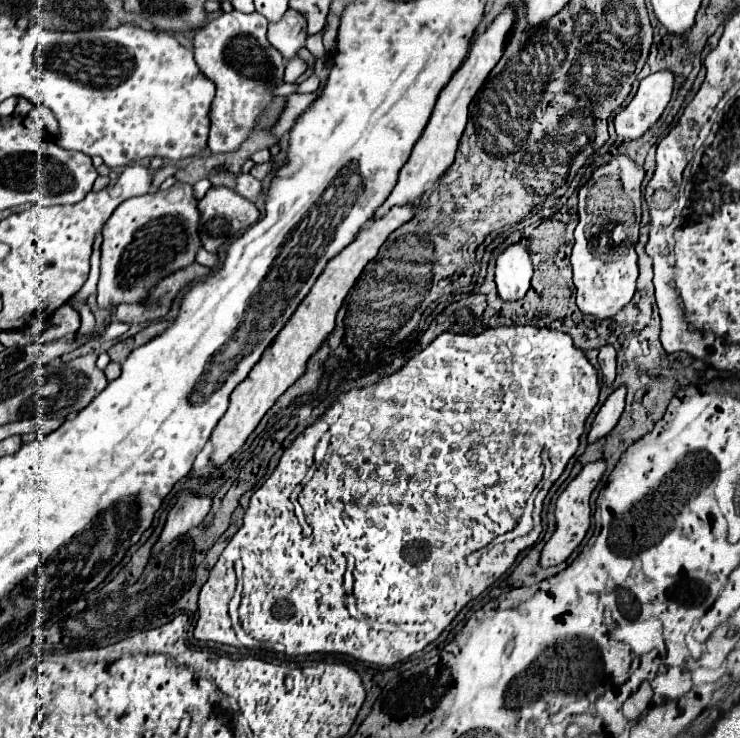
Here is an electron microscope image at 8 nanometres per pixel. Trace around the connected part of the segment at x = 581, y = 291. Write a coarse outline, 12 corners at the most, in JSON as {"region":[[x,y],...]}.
{"region":[[626,154],[578,190],[578,308],[612,318],[638,278],[644,168]]}

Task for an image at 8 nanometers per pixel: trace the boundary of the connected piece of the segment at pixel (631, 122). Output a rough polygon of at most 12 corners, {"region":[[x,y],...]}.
{"region":[[670,70],[646,76],[614,116],[616,134],[640,138],[672,96]]}

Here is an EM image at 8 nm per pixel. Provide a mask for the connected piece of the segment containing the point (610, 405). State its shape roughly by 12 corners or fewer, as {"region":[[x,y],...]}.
{"region":[[626,386],[606,398],[592,422],[588,442],[606,436],[618,424]]}

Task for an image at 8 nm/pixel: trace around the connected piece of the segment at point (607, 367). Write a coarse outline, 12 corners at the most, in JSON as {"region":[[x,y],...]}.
{"region":[[602,346],[598,354],[604,382],[616,378],[616,348]]}

